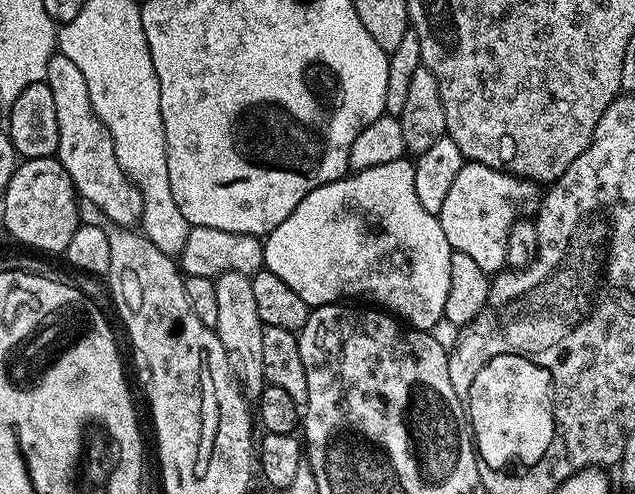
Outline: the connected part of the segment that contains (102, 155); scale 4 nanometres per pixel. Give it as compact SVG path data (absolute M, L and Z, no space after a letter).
M54 54L47 62L47 78L44 83L49 85L51 98L55 98L55 118L59 122L59 146L55 155L73 179L78 197L81 200L95 202L95 206L99 206L102 215L116 221L117 224L136 225L140 215L140 201L126 180L125 171L119 166L119 158L115 158L115 142L111 142L111 134L107 126L103 126L99 114L95 114L91 106L91 94L87 94L87 78L83 78L79 66L75 66L71 58Z

